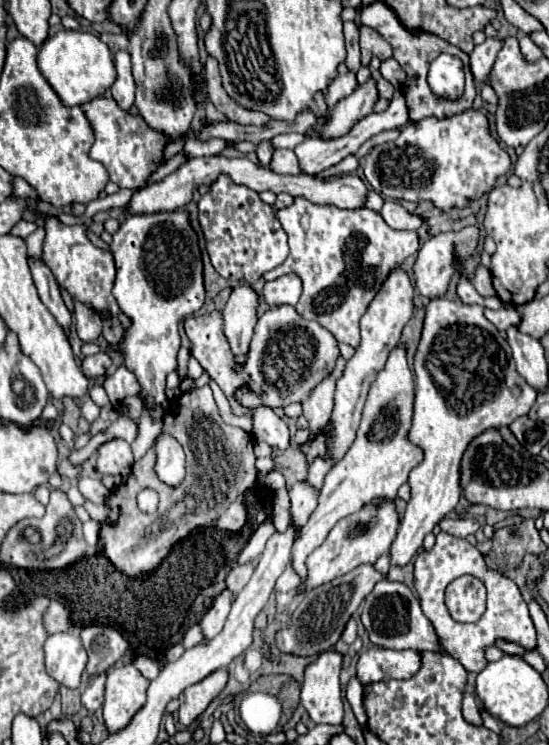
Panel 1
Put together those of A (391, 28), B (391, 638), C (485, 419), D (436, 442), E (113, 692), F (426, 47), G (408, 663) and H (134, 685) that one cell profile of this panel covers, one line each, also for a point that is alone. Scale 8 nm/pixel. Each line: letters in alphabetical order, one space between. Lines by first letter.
A F
B
C D
E H
G

